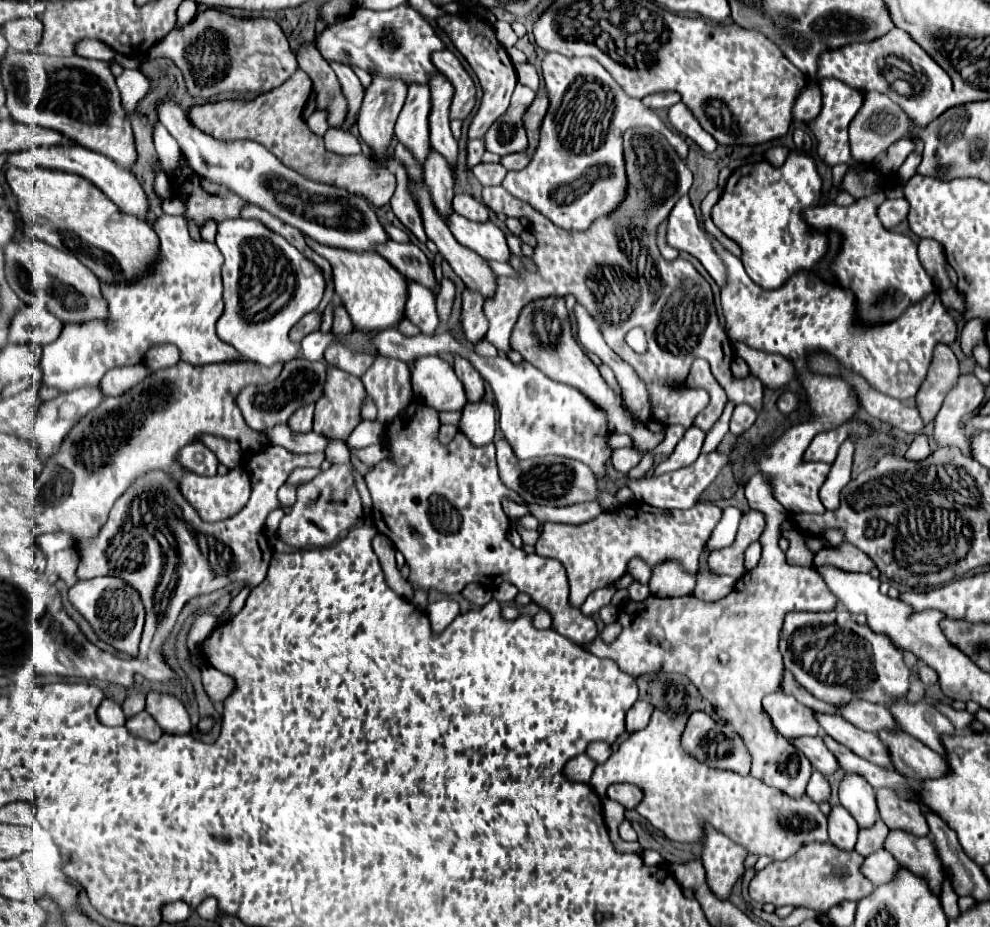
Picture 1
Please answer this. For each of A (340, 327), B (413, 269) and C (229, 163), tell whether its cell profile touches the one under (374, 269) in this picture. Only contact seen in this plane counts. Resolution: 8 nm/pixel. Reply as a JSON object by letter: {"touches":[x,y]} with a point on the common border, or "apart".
{"A":{"touches":[348,314]},"B":{"touches":[391,264]},"C":{"touches":[337,246]}}

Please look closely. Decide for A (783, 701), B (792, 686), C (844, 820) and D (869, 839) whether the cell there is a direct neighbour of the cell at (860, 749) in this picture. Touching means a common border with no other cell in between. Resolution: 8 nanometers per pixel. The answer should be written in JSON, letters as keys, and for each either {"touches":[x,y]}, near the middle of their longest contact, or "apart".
{"A":{"touches":[817,722]},"B":{"touches":[827,713]},"C":"apart","D":"apart"}

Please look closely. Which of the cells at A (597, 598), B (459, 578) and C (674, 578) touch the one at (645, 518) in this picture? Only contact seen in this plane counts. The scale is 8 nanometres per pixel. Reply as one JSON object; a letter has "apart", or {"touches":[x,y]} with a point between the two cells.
{"A":{"touches":[593,592]},"B":{"touches":[566,577]},"C":{"touches":[678,562]}}

